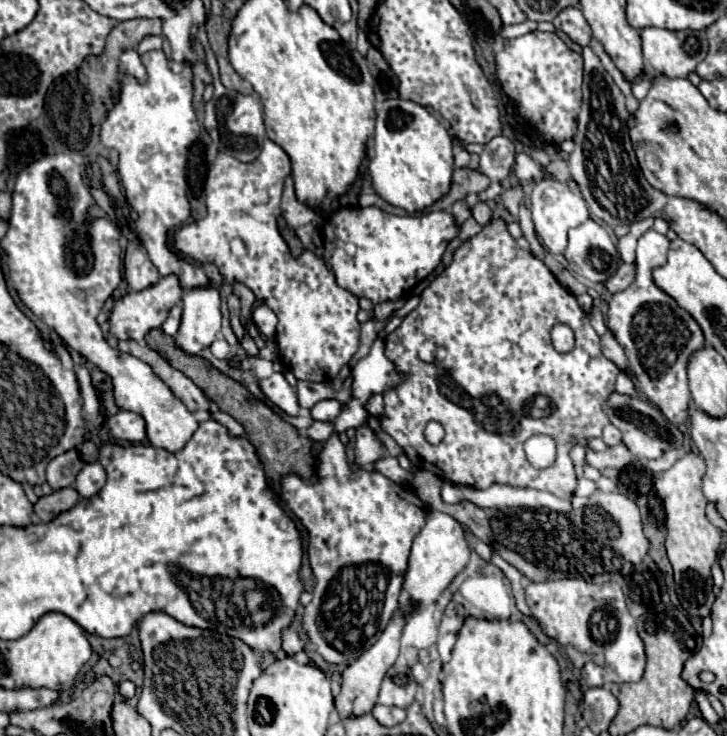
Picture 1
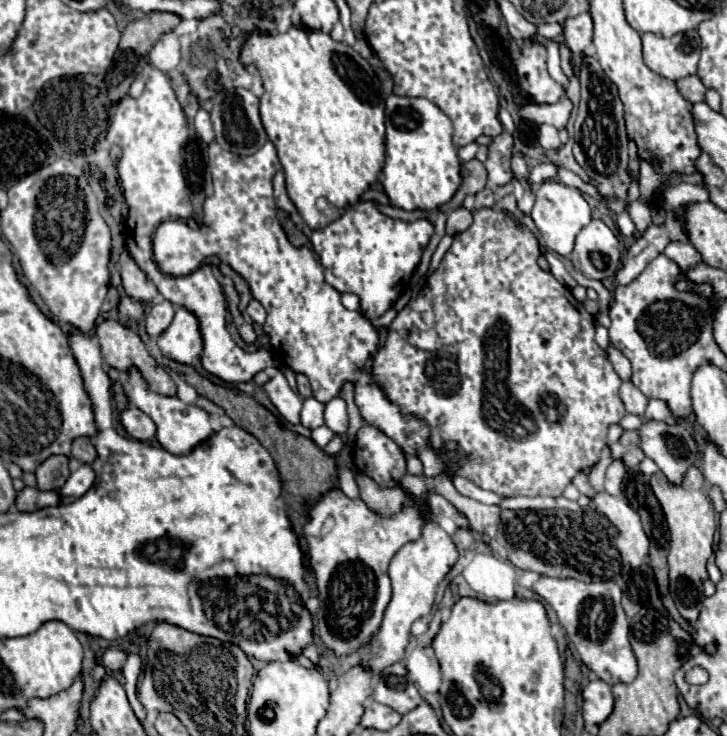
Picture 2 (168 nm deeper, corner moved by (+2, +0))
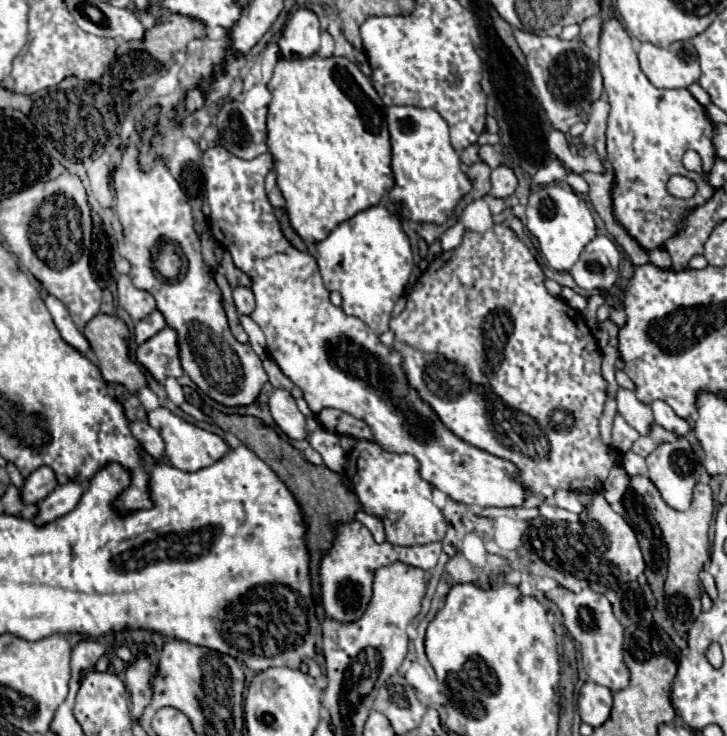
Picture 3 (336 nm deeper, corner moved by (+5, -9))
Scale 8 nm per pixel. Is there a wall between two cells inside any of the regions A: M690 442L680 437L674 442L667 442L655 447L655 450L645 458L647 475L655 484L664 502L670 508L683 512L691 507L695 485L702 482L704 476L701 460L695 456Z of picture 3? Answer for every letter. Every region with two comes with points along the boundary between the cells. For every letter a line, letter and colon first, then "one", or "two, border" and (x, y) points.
A: one

